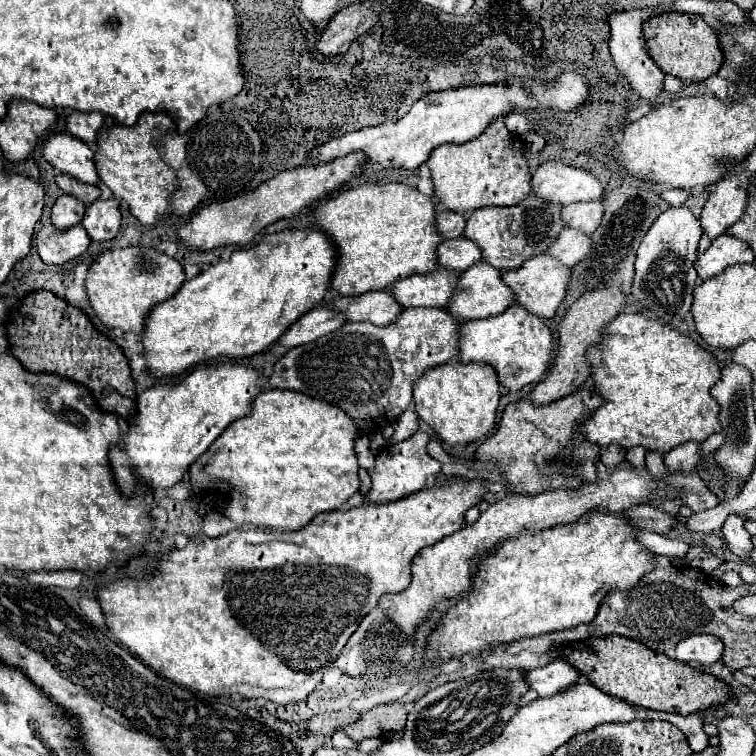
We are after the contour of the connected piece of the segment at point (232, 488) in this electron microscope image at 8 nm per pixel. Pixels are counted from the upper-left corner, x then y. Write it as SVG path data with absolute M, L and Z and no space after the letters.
M269 389L261 391L253 403L251 413L233 421L189 467L189 479L193 487L193 495L201 497L207 491L227 495L227 505L223 515L237 525L253 523L257 527L271 527L281 531L297 531L305 527L317 513L335 511L343 505L357 489L357 457L353 451L355 445L355 429L353 421L341 413L337 407L329 407L323 401L311 399L309 395L297 391L281 391Z

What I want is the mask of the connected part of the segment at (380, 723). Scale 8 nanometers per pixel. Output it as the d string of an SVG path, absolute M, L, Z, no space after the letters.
M385 703L385 705L377 705L369 711L365 711L357 723L347 725L341 731L345 731L355 741L363 741L367 737L381 737L387 733L401 731L405 727L405 721L407 721L405 705L401 705L401 703L387 705Z

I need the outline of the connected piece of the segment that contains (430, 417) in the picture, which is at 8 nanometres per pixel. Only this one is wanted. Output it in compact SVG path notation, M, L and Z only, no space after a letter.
M459 361L429 369L413 387L415 413L439 435L443 443L449 445L465 445L485 439L495 427L499 397L497 375L489 365L465 365Z

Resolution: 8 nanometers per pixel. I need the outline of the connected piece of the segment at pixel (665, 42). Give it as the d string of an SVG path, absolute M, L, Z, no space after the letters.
M677 11L659 13L643 23L643 39L647 53L659 65L659 69L667 75L679 77L685 83L705 81L707 77L719 71L723 61L723 53L719 49L715 31L699 15L677 13Z

